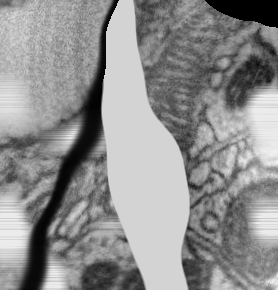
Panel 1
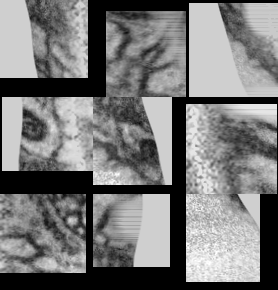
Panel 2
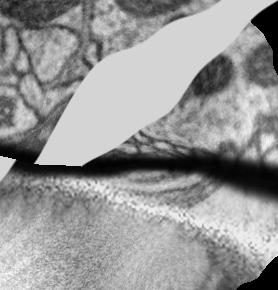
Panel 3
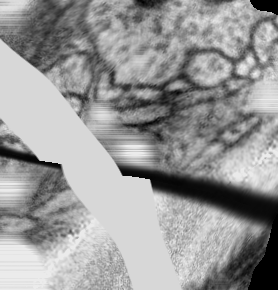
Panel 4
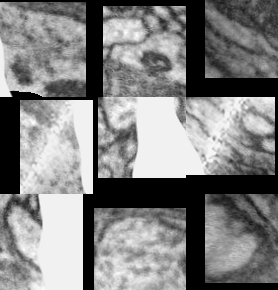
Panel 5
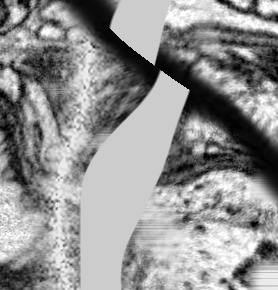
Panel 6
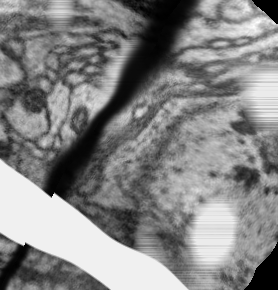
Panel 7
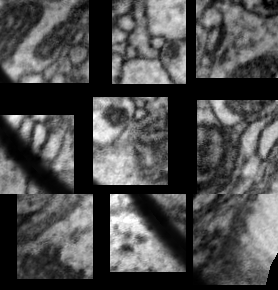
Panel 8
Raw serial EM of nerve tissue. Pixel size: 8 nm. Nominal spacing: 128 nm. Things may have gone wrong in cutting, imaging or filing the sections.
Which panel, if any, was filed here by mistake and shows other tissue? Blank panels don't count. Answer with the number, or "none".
none

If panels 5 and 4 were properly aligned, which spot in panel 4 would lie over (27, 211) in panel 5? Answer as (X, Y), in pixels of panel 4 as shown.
(132, 110)

